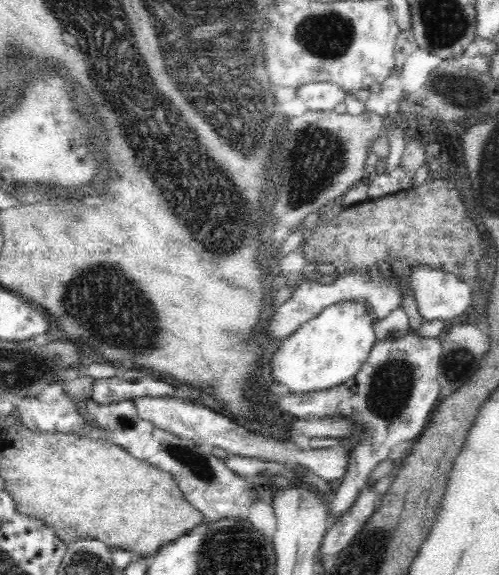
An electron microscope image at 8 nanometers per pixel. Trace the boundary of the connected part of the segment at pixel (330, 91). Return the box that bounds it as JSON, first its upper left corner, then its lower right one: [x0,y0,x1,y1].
[300,82,348,110]

